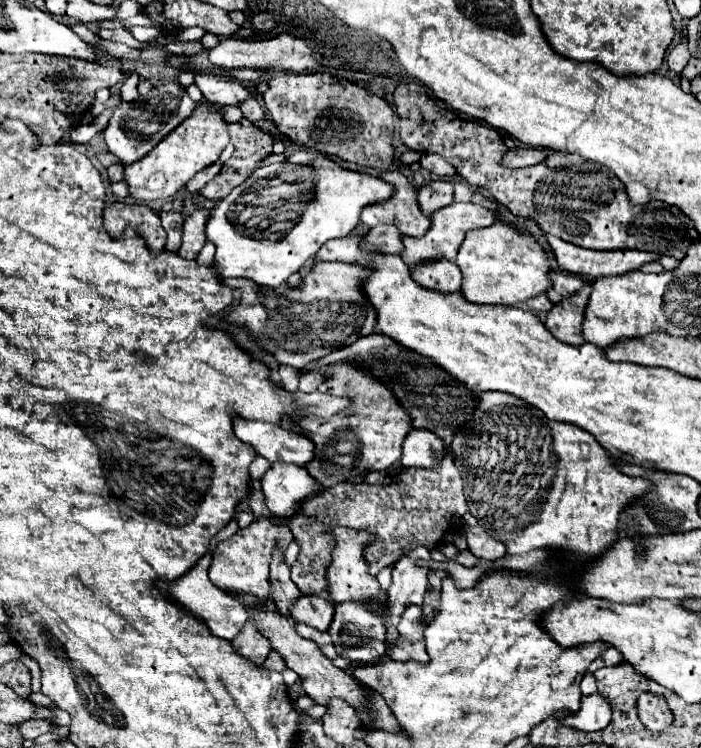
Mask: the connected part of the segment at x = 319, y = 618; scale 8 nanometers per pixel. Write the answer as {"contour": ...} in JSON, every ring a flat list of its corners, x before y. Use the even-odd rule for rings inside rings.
{"contour":[[301,596,291,608,293,620,309,624,321,632,327,632,333,614,335,614,333,602,329,602,323,596]]}

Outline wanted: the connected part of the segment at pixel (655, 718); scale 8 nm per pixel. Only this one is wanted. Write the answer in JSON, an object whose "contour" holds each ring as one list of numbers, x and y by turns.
{"contour":[[643,692,637,698,637,716,643,722,643,726,653,732,663,732,671,728,675,720,671,710,667,708,665,698,657,694,649,694,649,692]]}

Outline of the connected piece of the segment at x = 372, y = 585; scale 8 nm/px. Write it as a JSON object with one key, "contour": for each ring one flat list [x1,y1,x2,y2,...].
{"contour":[[337,526,333,528,333,534,337,538,337,546,333,552,333,562,327,570,327,582,329,582,329,594,333,598,333,602,365,602,365,604,377,604,379,600,383,600,386,592,369,572,363,560,363,548,373,540,371,534,361,532,361,530,353,530,353,528,343,528]]}

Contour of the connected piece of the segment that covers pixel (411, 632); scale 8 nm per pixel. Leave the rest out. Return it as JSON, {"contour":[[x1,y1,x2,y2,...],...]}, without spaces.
{"contour":[[410,605,406,608,402,614,401,622,397,626,399,634,411,642,417,642,423,637,423,628,425,628,425,622,423,622,423,612,419,606]]}

